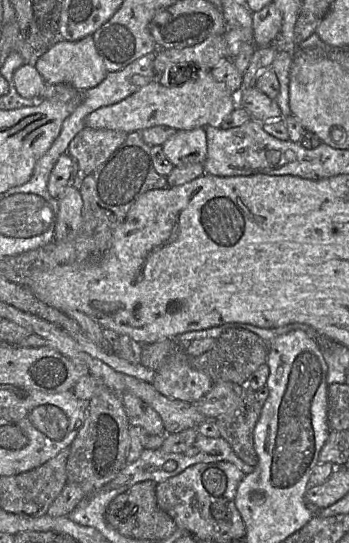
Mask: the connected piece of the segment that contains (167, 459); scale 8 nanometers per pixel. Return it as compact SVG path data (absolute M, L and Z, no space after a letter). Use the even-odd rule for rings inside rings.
M160 448L144 449L139 460L143 461L143 466L155 466L157 470L151 472L151 476L156 483L161 483L173 476L178 475L187 467L196 463L204 463L204 459L208 456L216 456L218 453L211 451L199 451L195 455L189 457L184 453L168 453Z

